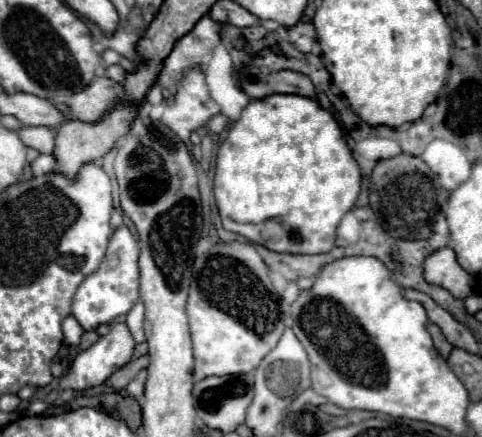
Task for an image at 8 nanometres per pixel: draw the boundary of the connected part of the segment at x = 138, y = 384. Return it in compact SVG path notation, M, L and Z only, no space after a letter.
M142 369L142 371L124 387L126 395L136 397L136 399L142 399L142 395L144 395L144 383L146 383L146 369Z

